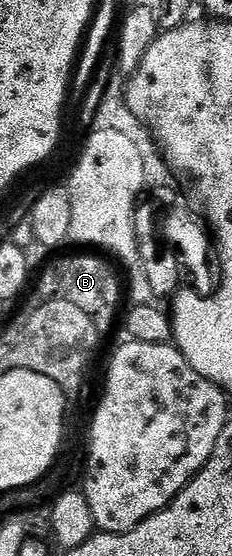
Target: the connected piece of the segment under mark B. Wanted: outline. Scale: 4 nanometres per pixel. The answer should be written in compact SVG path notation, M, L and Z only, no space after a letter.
M99 254L68 255L65 259L56 259L40 275L36 283L37 304L49 303L55 299L70 301L86 313L102 333L108 333L116 319L116 310L120 307L120 279L112 272L108 263L99 259Z

